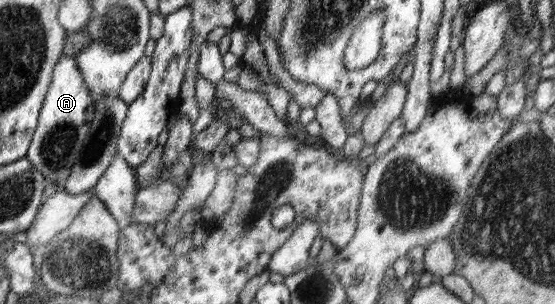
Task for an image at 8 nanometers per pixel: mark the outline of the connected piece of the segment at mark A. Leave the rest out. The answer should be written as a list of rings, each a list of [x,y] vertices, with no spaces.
[[[73,56],[59,58],[26,155],[33,166],[42,171],[48,183],[53,181],[63,189],[67,178],[70,177],[71,168],[78,161],[93,119],[94,97],[87,87],[81,68],[78,67],[77,59]]]

